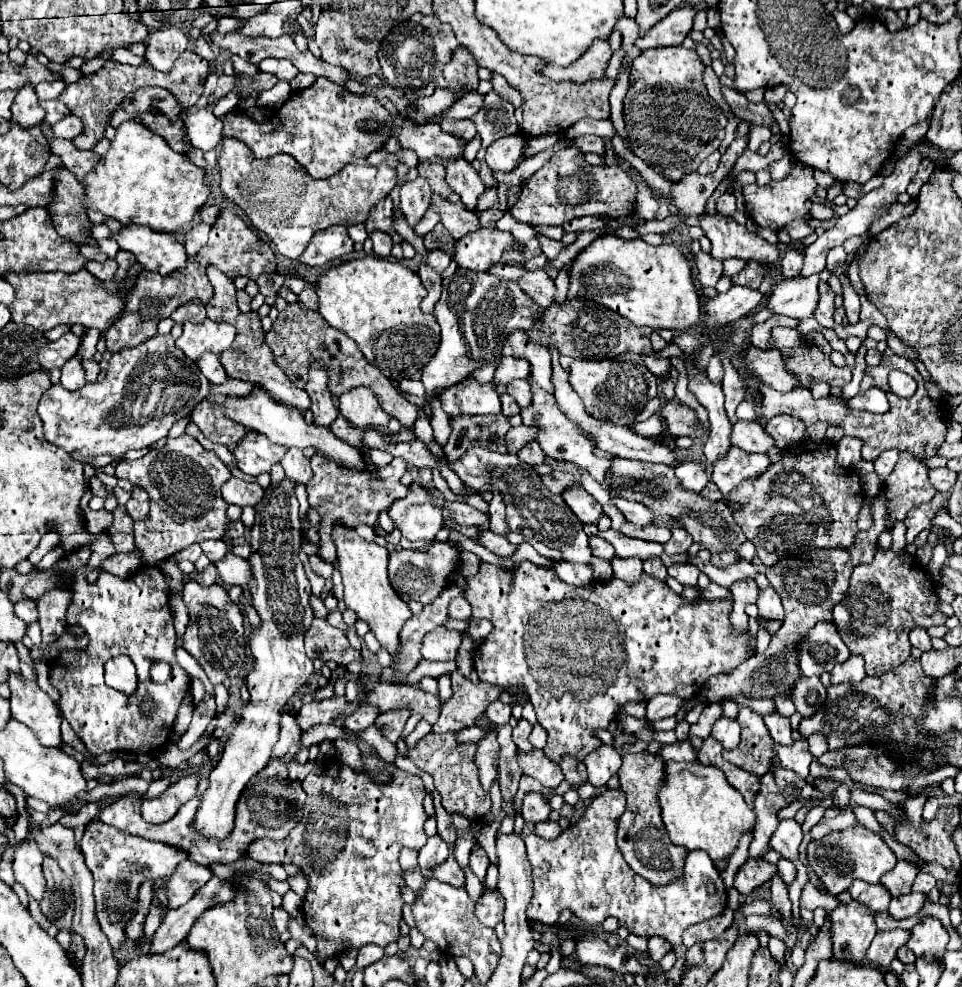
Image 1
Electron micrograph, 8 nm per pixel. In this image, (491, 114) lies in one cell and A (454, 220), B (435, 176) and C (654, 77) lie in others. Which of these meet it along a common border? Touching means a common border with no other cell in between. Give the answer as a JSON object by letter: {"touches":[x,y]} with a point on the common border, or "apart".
{"A":"apart","B":"apart","C":"apart"}

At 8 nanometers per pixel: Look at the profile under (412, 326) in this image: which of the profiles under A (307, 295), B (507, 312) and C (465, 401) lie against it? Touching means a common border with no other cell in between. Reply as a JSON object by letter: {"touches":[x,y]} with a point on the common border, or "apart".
{"A":{"touches":[317,301]},"B":{"touches":[437,346]},"C":"apart"}

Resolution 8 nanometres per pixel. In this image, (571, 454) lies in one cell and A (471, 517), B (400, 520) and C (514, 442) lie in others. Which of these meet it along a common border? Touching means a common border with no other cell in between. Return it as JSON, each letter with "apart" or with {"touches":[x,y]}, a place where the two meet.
{"A":"apart","B":"apart","C":{"touches":[534,425]}}

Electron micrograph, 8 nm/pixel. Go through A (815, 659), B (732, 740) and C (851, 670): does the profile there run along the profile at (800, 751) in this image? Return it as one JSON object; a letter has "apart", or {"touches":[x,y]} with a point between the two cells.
{"A":"apart","B":"apart","C":"apart"}

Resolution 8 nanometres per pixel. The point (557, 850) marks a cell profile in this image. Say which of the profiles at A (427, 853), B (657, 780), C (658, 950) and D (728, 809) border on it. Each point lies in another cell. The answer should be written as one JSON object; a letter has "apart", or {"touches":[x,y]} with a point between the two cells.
{"A":"apart","B":{"touches":[627,861]},"C":{"touches":[662,937]},"D":{"touches":[705,851]}}

